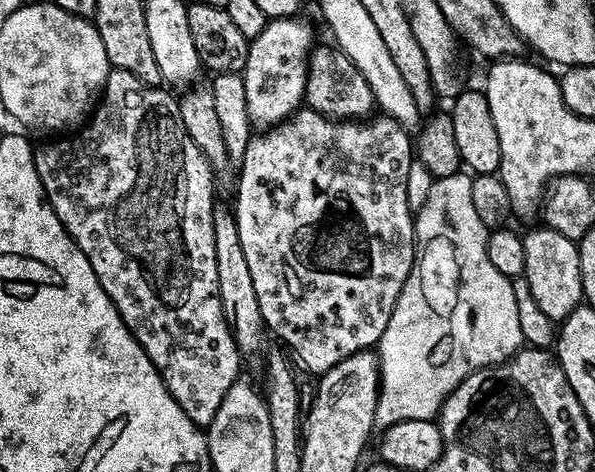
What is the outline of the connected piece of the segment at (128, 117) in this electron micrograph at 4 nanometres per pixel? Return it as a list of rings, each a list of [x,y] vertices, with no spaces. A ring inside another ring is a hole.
[[[112,68],[103,87],[102,97],[95,105],[95,111],[91,113],[87,123],[66,138],[52,139],[55,140],[52,144],[43,144],[40,148],[38,145],[34,149],[35,165],[37,174],[41,178],[41,186],[47,195],[47,201],[53,206],[59,221],[63,223],[64,230],[74,238],[75,245],[82,250],[85,258],[89,258],[89,266],[93,266],[93,274],[97,274],[97,282],[101,282],[105,294],[109,294],[113,306],[117,306],[125,326],[134,334],[139,345],[145,350],[149,362],[153,362],[153,366],[161,374],[177,406],[181,406],[181,410],[189,414],[194,424],[206,430],[213,422],[213,414],[217,414],[217,409],[221,406],[221,398],[225,398],[229,386],[240,379],[241,353],[235,344],[231,327],[227,325],[225,314],[221,310],[221,298],[217,286],[217,250],[213,242],[213,214],[217,201],[215,201],[215,184],[211,181],[213,173],[205,154],[201,154],[193,138],[189,138],[189,130],[185,130],[185,122],[181,122],[179,100],[171,97],[167,92],[162,92],[163,90],[159,86],[141,83],[136,76],[129,74],[129,70]]]

